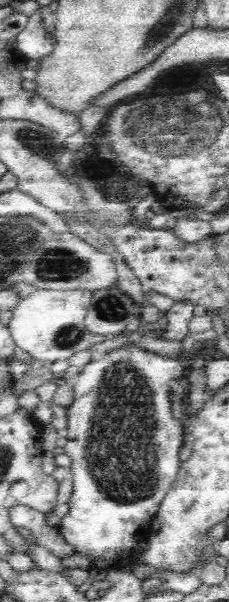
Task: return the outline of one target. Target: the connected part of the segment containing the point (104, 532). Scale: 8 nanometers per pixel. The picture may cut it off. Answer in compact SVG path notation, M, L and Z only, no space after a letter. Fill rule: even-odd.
M133 343L106 354L102 360L91 360L71 381L74 402L67 410L67 442L63 449L71 458L73 491L69 511L58 529L76 554L94 560L92 567L111 562L112 568L119 570L134 562L138 559L137 547L152 534L148 522L177 478L178 450L188 438L186 428L174 417L170 388L171 382L187 379L188 363L188 358L163 358Z

